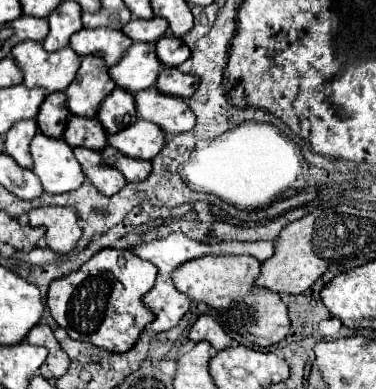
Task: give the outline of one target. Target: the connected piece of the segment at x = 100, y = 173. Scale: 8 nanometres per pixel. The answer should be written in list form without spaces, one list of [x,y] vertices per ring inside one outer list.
[[[76,147],[74,155],[82,163],[82,171],[86,173],[86,177],[96,185],[96,189],[102,195],[114,195],[126,185],[124,175],[120,175],[120,171],[116,171],[114,167],[108,167],[102,161],[98,151],[92,151],[86,147]]]

